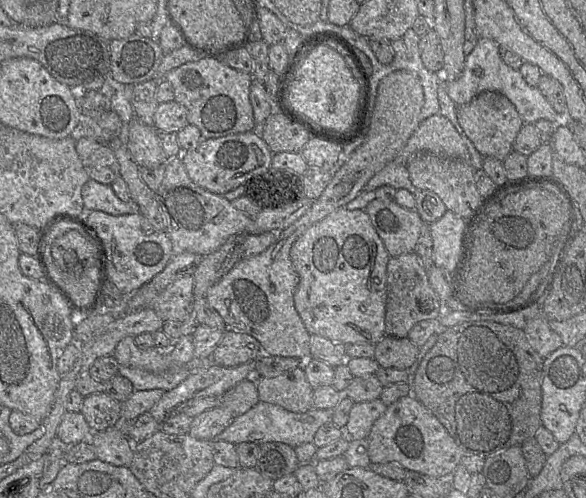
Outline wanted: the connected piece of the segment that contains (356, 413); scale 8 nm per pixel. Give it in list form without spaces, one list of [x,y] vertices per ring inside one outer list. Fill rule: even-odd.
[[[381,399],[355,403],[351,409],[344,433],[349,439],[367,439],[374,423],[387,410]]]

